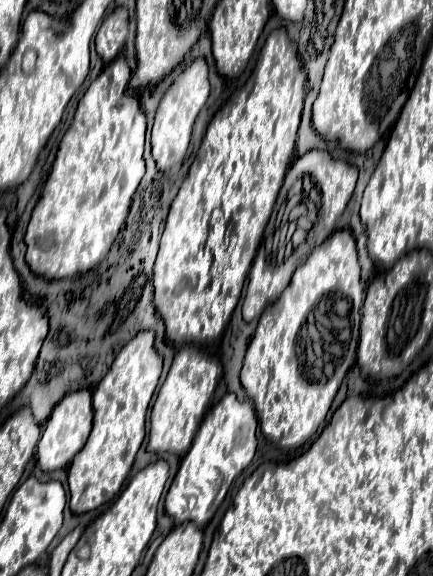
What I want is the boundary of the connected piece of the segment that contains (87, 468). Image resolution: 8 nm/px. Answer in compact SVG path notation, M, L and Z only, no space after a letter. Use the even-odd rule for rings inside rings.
M154 331L138 333L116 355L106 377L100 381L98 389L94 391L94 429L90 433L90 439L84 445L84 449L72 459L72 465L68 467L68 485L70 485L70 503L68 505L70 505L72 513L80 515L80 513L98 509L104 503L112 501L118 495L118 491L122 489L122 485L132 469L134 457L146 435L146 411L148 411L150 399L154 395L154 389L158 385L160 373L162 373L162 357L154 349Z

